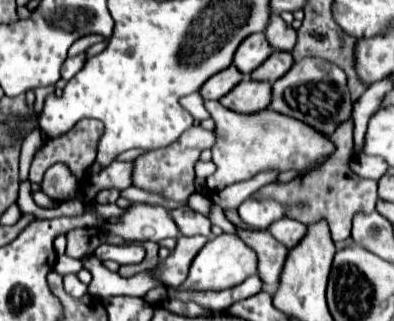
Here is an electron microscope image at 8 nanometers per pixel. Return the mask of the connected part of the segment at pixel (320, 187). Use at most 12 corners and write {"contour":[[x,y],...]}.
{"contour":[[352,121],[332,135],[334,155],[256,195],[284,205],[304,225],[326,221],[334,243],[352,217],[376,209],[376,181],[348,169]]}

